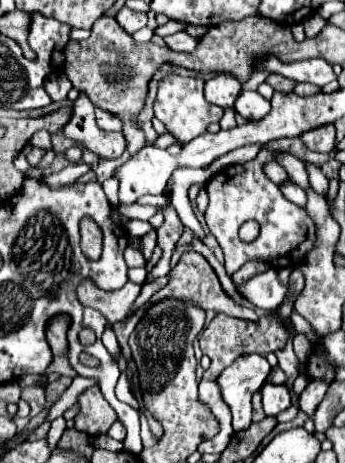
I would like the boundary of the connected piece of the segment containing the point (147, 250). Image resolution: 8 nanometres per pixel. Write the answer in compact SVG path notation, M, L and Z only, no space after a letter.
M155 231L147 233L147 235L141 239L141 247L139 247L139 249L141 249L141 253L143 253L145 261L149 261L149 259L151 259L155 245L157 245L157 237L155 237Z

